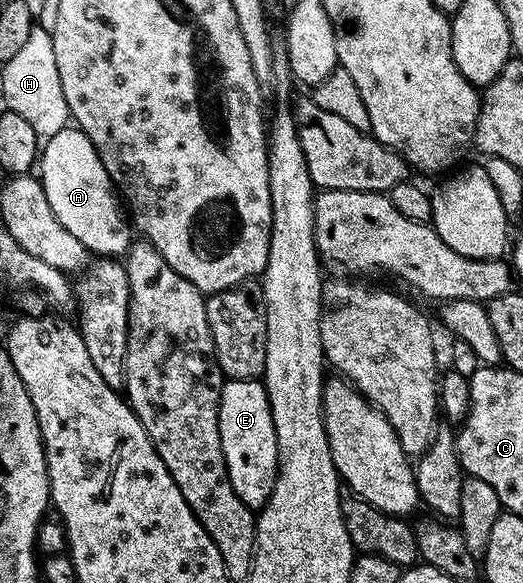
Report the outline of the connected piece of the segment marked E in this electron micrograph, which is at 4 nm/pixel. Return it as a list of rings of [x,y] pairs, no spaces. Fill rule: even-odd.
[[[225,379],[220,391],[220,449],[226,458],[228,467],[228,481],[234,486],[234,494],[242,498],[242,502],[253,510],[264,507],[270,498],[276,481],[276,459],[278,458],[278,446],[274,438],[274,418],[270,414],[270,402],[268,395],[260,380],[229,380]]]

